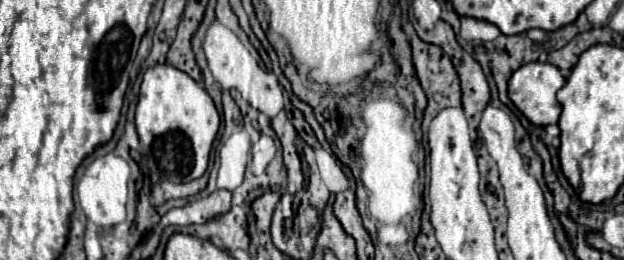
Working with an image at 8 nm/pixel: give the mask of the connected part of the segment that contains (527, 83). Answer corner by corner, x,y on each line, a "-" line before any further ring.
534,61
534,63
526,63
522,65
518,71
512,73
510,77
510,83
508,83
508,95
512,99
512,103
522,111
522,115
534,123
534,125
540,125
540,127
546,127
546,125
554,125
558,123
560,119
560,113
562,113
562,107
556,99
556,93
564,87
564,77
560,75
558,67
550,65
550,63
540,63
540,61

